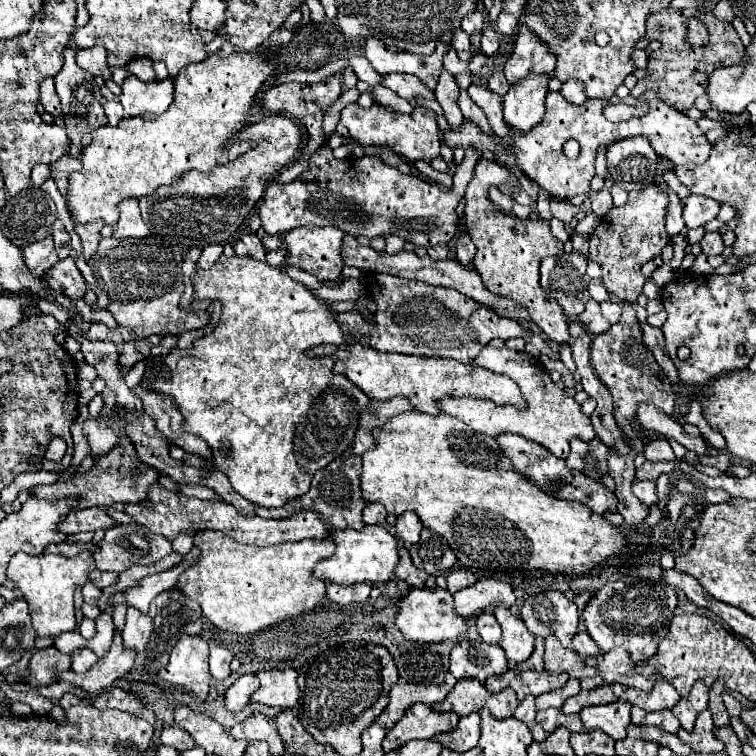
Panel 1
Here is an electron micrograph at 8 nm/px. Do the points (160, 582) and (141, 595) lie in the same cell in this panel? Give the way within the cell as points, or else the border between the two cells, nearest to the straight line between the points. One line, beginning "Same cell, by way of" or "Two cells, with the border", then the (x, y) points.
Same cell, by way of (151, 589)

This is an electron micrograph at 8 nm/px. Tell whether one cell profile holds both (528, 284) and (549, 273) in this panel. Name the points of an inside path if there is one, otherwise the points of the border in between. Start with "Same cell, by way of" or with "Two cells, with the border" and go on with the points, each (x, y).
Two cells, with the border (565, 252), (557, 256), (544, 258), (540, 262), (539, 283), (551, 298), (554, 298), (562, 307), (563, 317), (570, 320)

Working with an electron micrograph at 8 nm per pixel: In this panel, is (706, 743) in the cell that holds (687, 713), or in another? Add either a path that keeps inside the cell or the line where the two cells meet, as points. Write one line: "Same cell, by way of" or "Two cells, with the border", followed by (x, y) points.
Two cells, with the border (681, 727), (684, 728), (684, 730), (691, 732), (694, 729), (698, 714), (707, 709)

